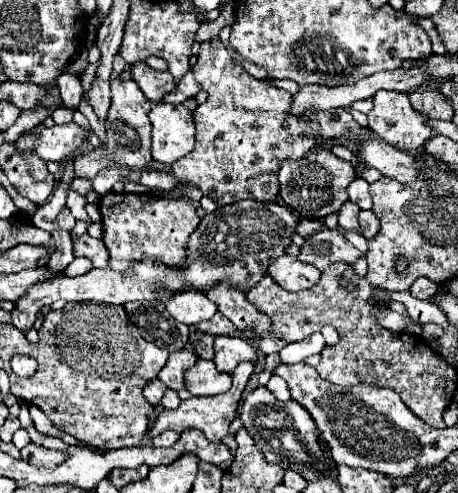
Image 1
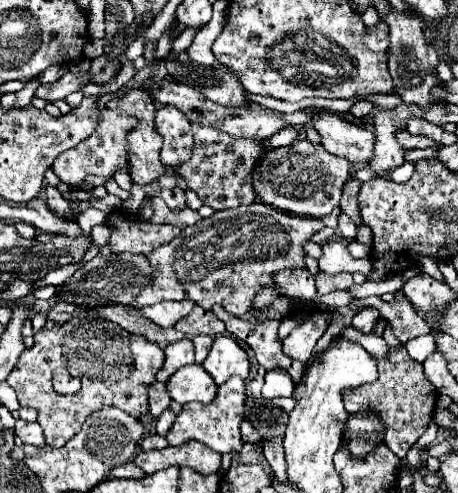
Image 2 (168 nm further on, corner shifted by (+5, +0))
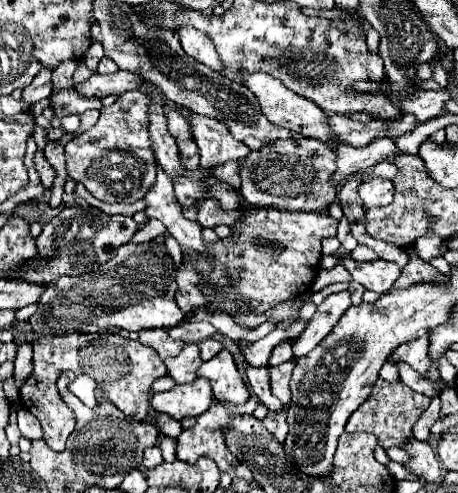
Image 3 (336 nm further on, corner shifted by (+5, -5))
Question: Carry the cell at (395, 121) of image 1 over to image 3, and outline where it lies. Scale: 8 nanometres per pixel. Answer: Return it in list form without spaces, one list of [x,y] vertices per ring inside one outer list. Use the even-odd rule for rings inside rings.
[[[370,175],[360,185],[360,197],[362,197],[362,203],[366,209],[388,205],[394,199],[394,183],[392,183],[392,179]]]

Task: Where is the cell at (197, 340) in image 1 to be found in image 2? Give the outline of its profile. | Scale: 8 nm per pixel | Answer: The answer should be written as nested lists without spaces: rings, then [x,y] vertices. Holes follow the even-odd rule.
[[[198,336],[198,338],[194,338],[192,342],[194,342],[194,356],[196,356],[196,362],[198,362],[198,364],[202,364],[202,362],[204,362],[204,358],[208,356],[210,348],[212,348],[214,338],[208,338],[208,336]]]

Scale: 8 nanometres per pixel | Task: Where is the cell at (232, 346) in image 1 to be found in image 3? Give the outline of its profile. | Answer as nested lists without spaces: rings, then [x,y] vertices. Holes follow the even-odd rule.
[[[222,349],[210,361],[202,363],[198,369],[198,375],[206,377],[212,383],[212,391],[218,401],[244,403],[250,397],[250,391],[242,379],[242,373],[228,349]]]

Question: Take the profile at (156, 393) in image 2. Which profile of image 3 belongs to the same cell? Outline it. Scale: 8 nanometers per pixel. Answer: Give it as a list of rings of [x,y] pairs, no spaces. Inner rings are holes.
[[[156,413],[156,427],[158,427],[160,433],[164,433],[164,435],[168,435],[168,437],[178,437],[180,431],[182,431],[180,421],[172,419],[172,417],[166,415],[166,413]]]

